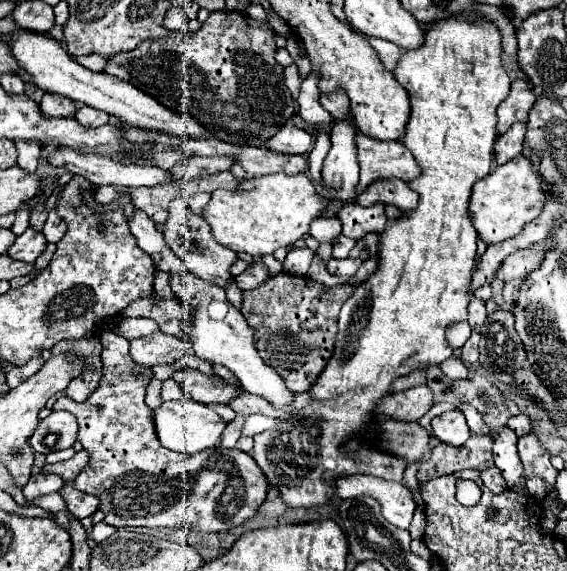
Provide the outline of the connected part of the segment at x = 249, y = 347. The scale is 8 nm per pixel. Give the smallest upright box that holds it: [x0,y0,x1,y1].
[128,208,294,408]

